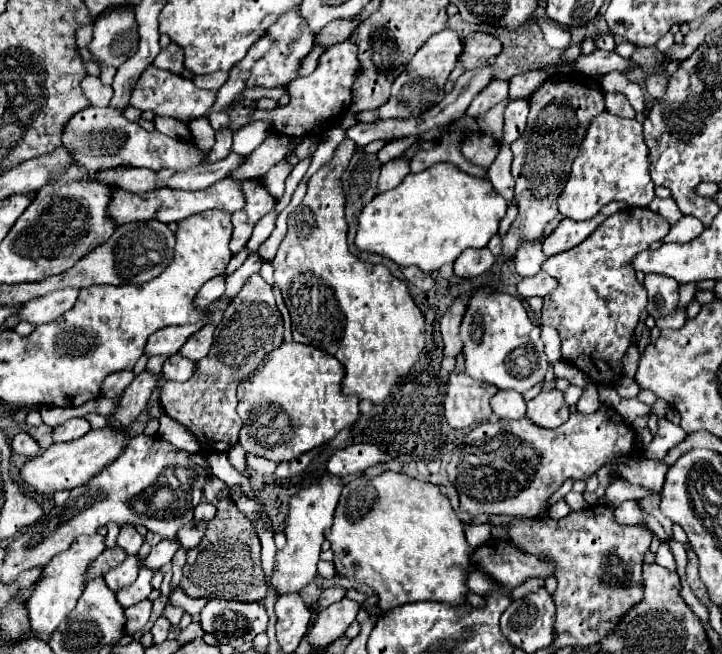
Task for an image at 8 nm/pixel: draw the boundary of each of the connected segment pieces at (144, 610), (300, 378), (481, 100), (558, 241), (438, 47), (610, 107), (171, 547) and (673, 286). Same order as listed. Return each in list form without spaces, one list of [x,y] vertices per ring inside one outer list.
[[[148,599],[124,609],[127,620],[127,626],[125,626],[127,634],[135,634],[135,632],[139,632],[139,630],[149,622],[151,611],[152,602]]]
[[[283,342],[237,386],[237,412],[243,418],[239,444],[245,452],[273,462],[289,462],[307,450],[327,444],[359,418],[359,398],[341,392],[343,376],[345,368],[327,352],[307,344]]]
[[[493,80],[491,84],[487,84],[471,102],[471,106],[467,108],[467,114],[471,118],[477,118],[479,114],[485,114],[489,108],[493,108],[495,104],[503,102],[507,98],[507,90],[509,84],[505,80]]]
[[[621,202],[607,204],[597,216],[593,216],[593,220],[583,220],[583,222],[563,218],[563,220],[559,222],[559,226],[543,240],[543,254],[545,254],[545,256],[553,256],[553,254],[565,252],[565,250],[569,250],[569,248],[581,244],[589,234],[593,234],[593,230],[595,230],[605,218],[609,218],[611,214],[623,210],[625,206],[627,206],[627,204],[621,204]]]
[[[445,28],[439,34],[433,34],[415,54],[415,58],[407,64],[407,70],[393,82],[391,88],[391,98],[389,102],[385,102],[381,108],[377,108],[375,112],[379,114],[379,118],[409,118],[409,116],[417,116],[429,108],[433,108],[439,100],[443,100],[445,92],[445,82],[451,74],[451,70],[457,64],[457,56],[461,54],[461,38],[457,36],[457,32]]]
[[[605,92],[605,108],[607,108],[607,112],[611,112],[611,114],[615,114],[615,116],[635,118],[635,110],[631,108],[629,100],[627,100],[623,94]]]
[[[161,540],[153,550],[151,554],[145,558],[145,566],[151,568],[151,570],[159,570],[163,564],[169,564],[175,556],[175,552],[179,550],[179,542],[177,540]]]
[[[645,276],[645,290],[649,296],[647,302],[647,312],[649,316],[653,316],[655,320],[661,316],[667,316],[671,312],[675,312],[677,308],[677,300],[679,300],[679,284],[673,278],[667,276]]]

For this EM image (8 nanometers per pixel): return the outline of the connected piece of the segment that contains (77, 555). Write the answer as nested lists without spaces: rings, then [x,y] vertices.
[[[99,534],[93,536],[79,536],[67,552],[57,554],[45,568],[43,576],[37,582],[37,588],[33,590],[33,596],[29,598],[27,610],[29,610],[29,620],[33,626],[33,632],[41,638],[49,638],[55,628],[67,618],[67,614],[75,608],[79,596],[83,594],[85,588],[85,574],[93,560],[105,550],[105,538]]]

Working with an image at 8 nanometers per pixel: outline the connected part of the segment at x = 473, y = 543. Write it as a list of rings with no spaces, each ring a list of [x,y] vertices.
[[[487,523],[473,526],[467,525],[465,527],[465,536],[468,544],[475,549],[490,540],[493,527]]]

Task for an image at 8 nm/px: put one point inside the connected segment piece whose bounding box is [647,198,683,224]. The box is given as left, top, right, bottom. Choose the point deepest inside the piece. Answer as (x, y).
(668, 209)

